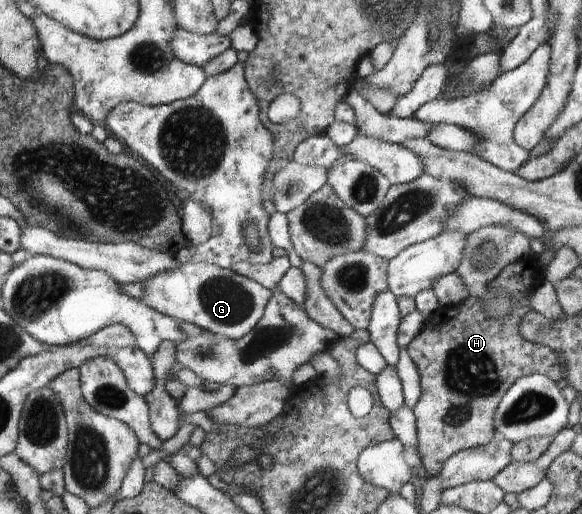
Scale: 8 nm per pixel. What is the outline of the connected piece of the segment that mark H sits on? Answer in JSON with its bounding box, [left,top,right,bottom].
[407,257,566,476]

